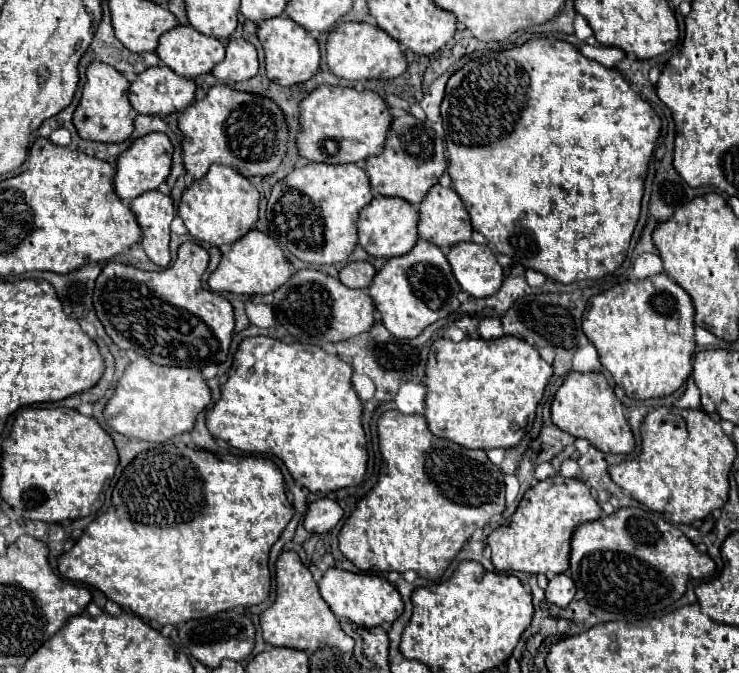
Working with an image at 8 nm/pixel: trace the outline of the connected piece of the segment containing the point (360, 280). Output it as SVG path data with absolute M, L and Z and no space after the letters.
M356 261L356 263L348 263L340 271L340 281L352 289L368 289L374 275L376 275L376 269L372 263Z

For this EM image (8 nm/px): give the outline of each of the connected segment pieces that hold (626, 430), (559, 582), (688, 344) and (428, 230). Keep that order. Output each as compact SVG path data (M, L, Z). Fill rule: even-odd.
M572 371L562 387L556 391L552 403L552 421L574 437L590 441L596 449L614 455L628 455L636 447L634 433L624 417L624 405L616 397L614 387L600 373L576 373Z
M554 575L550 577L548 581L548 587L546 587L546 599L558 607L568 607L570 601L574 599L576 595L576 587L574 587L574 581L568 577L568 575Z
M668 275L626 281L592 297L582 329L598 349L600 363L612 373L616 385L622 387L630 399L668 397L678 391L692 373L696 347L694 305L690 295ZM666 323L676 323L676 331L668 331Z
M434 185L420 203L418 235L438 247L472 241L472 223L468 211L454 189Z

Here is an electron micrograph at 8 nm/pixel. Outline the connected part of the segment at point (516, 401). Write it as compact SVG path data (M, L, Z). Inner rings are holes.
M466 337L460 343L450 339L436 339L430 349L430 359L426 365L426 421L436 437L450 439L466 449L510 449L522 441L530 417L536 415L536 407L544 395L554 367L544 361L536 347L528 345L520 337L500 337L500 339L472 339Z

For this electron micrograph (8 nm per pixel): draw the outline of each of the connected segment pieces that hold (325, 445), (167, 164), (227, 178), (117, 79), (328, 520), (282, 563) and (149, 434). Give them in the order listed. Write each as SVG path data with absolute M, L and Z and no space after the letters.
M250 337L250 339L244 339L234 355L234 363L232 363L232 369L230 369L230 377L228 381L222 385L222 397L220 401L212 407L212 411L208 411L206 415L206 425L208 425L208 431L216 437L216 439L224 439L228 441L232 447L240 449L240 451L246 451L246 453L272 453L276 457L280 457L284 461L284 465L288 467L290 475L294 477L294 481L298 481L302 487L310 489L310 493L314 495L328 495L328 493L334 493L338 489L344 489L344 487L354 487L358 485L364 475L366 475L366 465L368 465L368 451L366 451L366 433L364 433L364 427L362 427L362 401L360 397L356 395L354 387L352 387L352 367L350 363L342 361L338 355L334 353L326 353L322 347L312 347L312 345L288 345L288 343L282 343L278 339L272 339L272 337Z
M150 133L150 135L144 135L140 139L134 139L132 147L118 157L116 179L114 179L114 187L116 187L118 197L124 203L130 203L132 199L142 195L144 191L158 189L158 185L164 183L170 175L172 153L174 153L174 145L168 139L168 135L164 135L164 133Z
M224 165L210 167L208 175L194 181L182 195L178 215L184 219L190 235L196 241L206 241L210 245L232 245L242 239L258 221L258 189L238 171Z
M90 63L86 71L86 85L82 89L82 99L74 111L74 125L82 139L104 141L104 143L122 143L130 139L134 131L134 117L130 105L130 81L114 67L106 63Z
M316 499L308 505L308 513L304 517L304 527L310 533L328 533L336 527L336 523L344 517L342 507L332 499Z
M282 551L276 561L276 601L260 615L260 627L264 633L266 643L274 647L292 647L302 649L308 655L322 647L336 647L342 653L354 651L354 639L348 637L328 603L320 597L318 585L312 579L312 573L308 567L300 561L298 553L294 551Z
M138 357L128 365L118 381L118 387L104 409L104 419L108 427L126 437L164 443L174 435L192 431L198 413L206 409L210 401L212 393L200 369L162 367L146 357Z

